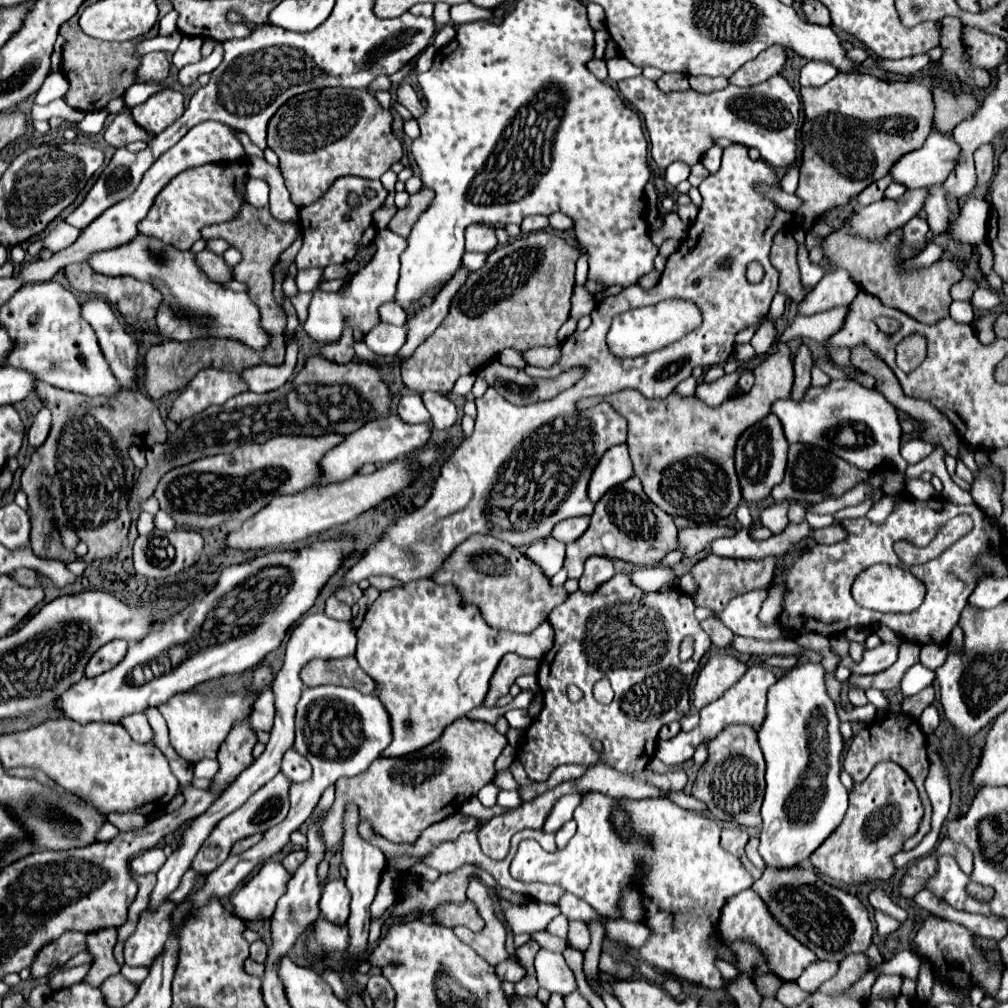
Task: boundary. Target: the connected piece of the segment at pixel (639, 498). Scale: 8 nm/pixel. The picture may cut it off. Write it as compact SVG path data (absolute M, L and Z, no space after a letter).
M632 477L610 491L606 491L600 501L594 507L594 513L590 517L590 527L586 533L576 539L574 543L566 545L566 559L564 569L568 571L570 579L580 579L584 571L584 561L590 555L600 555L608 559L622 559L632 565L656 565L666 553L676 549L676 535L678 529L668 513L664 513L660 507L656 507L646 493L642 491L640 479Z

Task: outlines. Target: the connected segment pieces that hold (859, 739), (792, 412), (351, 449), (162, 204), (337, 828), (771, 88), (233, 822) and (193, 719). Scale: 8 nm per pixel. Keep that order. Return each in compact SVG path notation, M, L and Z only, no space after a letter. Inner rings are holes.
M888 713L884 721L878 721L878 723L872 723L868 727L864 727L854 739L852 739L852 745L848 747L846 751L846 757L844 757L844 771L850 773L850 777L860 783L868 777L868 773L872 771L872 767L880 761L892 761L896 765L900 765L908 775L912 775L912 781L916 783L918 791L920 791L920 799L924 807L924 819L920 823L920 831L910 837L906 843L904 843L904 851L910 851L914 849L922 839L924 835L930 831L930 817L932 817L932 805L930 805L930 799L924 791L924 779L928 775L928 757L926 757L926 735L922 733L918 721L914 725L914 721L908 717L908 715L894 715L894 713Z
M832 379L824 387L810 387L800 401L792 397L776 399L776 403L772 403L772 413L780 419L788 443L822 447L864 471L876 471L878 467L906 471L908 467L900 454L902 431L894 405L890 405L876 389L866 389L856 381ZM852 423L862 423L864 431L856 433L856 443L848 447L840 437Z
M386 415L380 417L372 423L366 423L352 435L348 435L338 447L328 451L320 463L322 467L322 481L316 485L328 485L328 483L338 483L348 477L352 477L364 463L390 463L418 447L424 447L430 439L430 423L418 423L410 425L406 421L400 421L398 415Z
M236 159L226 163L210 163L192 167L176 175L156 197L150 213L138 225L142 235L156 237L178 249L190 249L202 235L202 227L232 221L240 207L246 203L246 179L248 179L248 159Z
M460 717L444 729L436 743L412 755L380 757L364 773L338 779L336 801L322 825L328 847L344 837L344 811L348 803L356 803L360 821L368 821L376 835L392 843L416 843L426 827L458 813L464 801L476 797L494 779L494 761L506 745L506 735L498 733L494 725ZM436 755L444 755L444 761L438 763Z
M638 75L620 81L618 89L630 105L642 113L650 137L650 155L660 169L666 169L674 161L684 161L688 165L698 163L704 151L712 147L712 139L730 139L744 147L754 147L772 167L786 169L794 163L800 99L782 75L774 75L752 87L728 85L712 93L688 89L672 91L672 95L664 95L654 81Z
M278 773L270 783L266 783L260 791L256 791L238 811L234 811L232 815L228 815L226 819L222 819L216 829L212 829L212 833L208 835L208 839L202 843L200 851L196 853L196 859L192 861L192 871L196 873L202 873L202 875L208 875L212 873L216 867L220 867L220 863L224 863L234 847L234 843L254 835L254 833L260 833L260 831L268 831L270 827L278 825L280 821L284 821L284 817L288 815L288 809L290 809L290 799L288 799L288 787L290 787L290 781Z
M242 689L240 693L226 693L220 697L226 697L226 703L222 703L218 697L210 697L210 695L180 693L180 695L174 695L168 703L158 705L158 711L162 713L162 717L168 723L172 747L176 749L176 753L182 759L190 761L192 765L202 759L214 759L222 741L234 727L234 721L248 717L252 713L254 701L256 701L256 697L250 695L246 689Z

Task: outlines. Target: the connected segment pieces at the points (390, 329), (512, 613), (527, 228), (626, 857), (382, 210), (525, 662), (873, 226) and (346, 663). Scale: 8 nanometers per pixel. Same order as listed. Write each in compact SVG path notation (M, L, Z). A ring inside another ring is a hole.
M380 323L380 327L372 329L364 341L368 345L368 349L372 349L376 355L382 355L382 357L394 357L400 347L404 345L404 339L406 339L406 331L408 327L394 327L390 323Z
M474 535L458 545L444 565L432 575L440 585L452 583L462 597L462 603L474 603L484 611L506 611L504 625L498 629L514 633L532 633L538 627L536 611L548 615L556 605L564 603L568 593L564 587L550 587L550 579L516 547L494 539L492 535Z
M530 215L522 221L522 233L546 229L546 227L548 227L548 217L544 217L544 215Z
M586 793L574 811L574 821L578 823L578 831L562 851L546 853L536 841L522 841L512 859L510 873L518 881L560 885L564 891L584 899L606 919L622 919L618 907L622 891L638 891L644 905L644 925L650 929L650 937L638 953L648 965L680 979L718 989L722 985L722 975L716 967L720 959L718 945L734 953L740 973L748 977L776 975L768 967L766 955L754 943L740 939L724 941L718 933L724 903L740 891L750 889L754 879L740 859L720 847L720 827L714 819L686 811L670 799L632 801ZM612 809L630 813L630 821L636 823L636 839L624 841L620 837L610 821Z
M382 206L374 213L374 225L378 228L378 230L386 229L388 223L392 219L392 217L397 212L397 207L385 207Z
M508 653L500 661L494 677L490 679L490 691L488 691L486 699L484 699L484 705L494 707L498 697L506 695L520 675L536 675L538 665L540 665L538 659L526 659L526 657L520 657L516 653Z
M908 189L900 199L882 199L852 213L852 229L870 239L882 239L888 231L906 225L924 207L928 189Z
M314 659L300 671L300 679L304 687L318 687L318 685L342 685L354 687L360 693L374 693L376 683L374 679L362 671L356 659Z

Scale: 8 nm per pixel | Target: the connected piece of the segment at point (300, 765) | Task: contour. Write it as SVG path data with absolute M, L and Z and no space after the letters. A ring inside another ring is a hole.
M288 749L282 759L282 773L290 781L308 781L312 777L312 767L306 757L302 757L296 749Z

